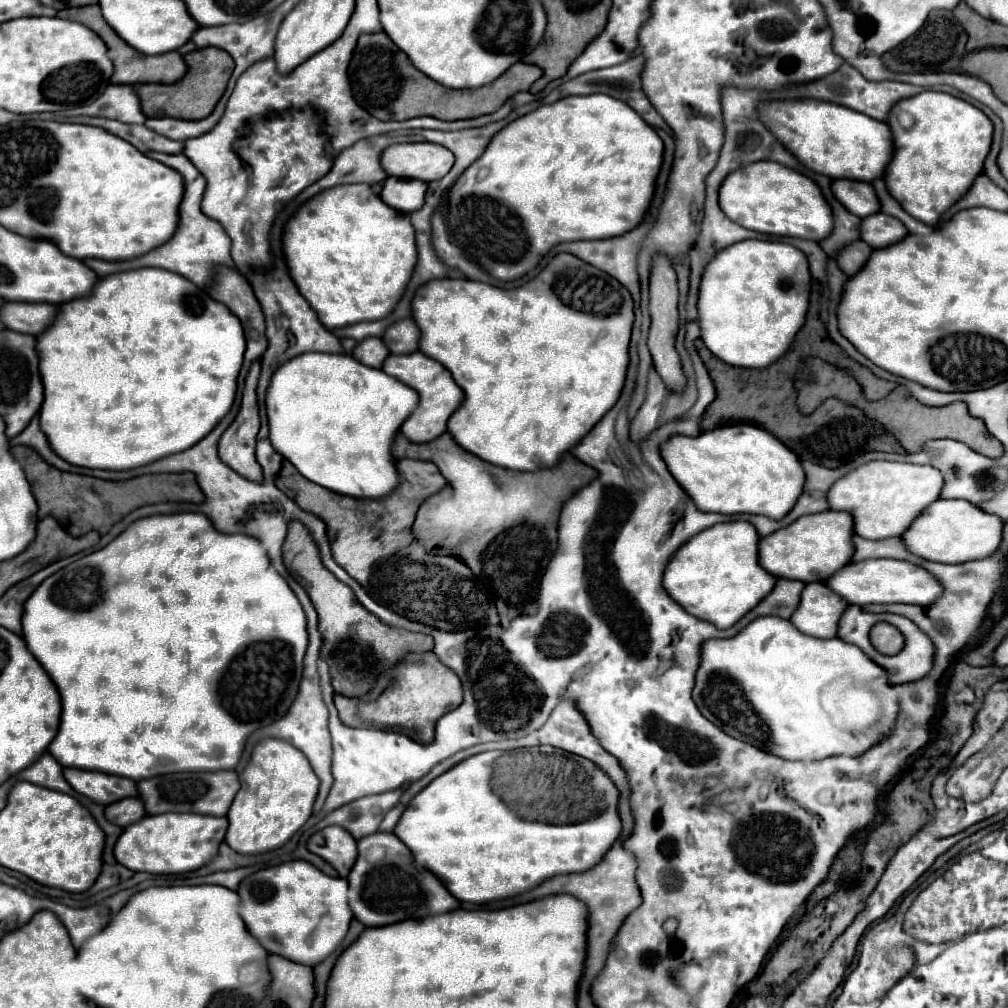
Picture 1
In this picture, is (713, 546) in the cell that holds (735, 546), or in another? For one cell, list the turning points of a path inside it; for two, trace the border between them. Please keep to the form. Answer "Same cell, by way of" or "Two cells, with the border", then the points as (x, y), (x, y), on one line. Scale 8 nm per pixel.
Same cell, by way of (725, 545)

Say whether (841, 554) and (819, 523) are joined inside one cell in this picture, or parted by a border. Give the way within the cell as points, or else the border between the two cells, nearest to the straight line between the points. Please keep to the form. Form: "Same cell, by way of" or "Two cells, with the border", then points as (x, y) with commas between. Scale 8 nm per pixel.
Same cell, by way of (843, 550)

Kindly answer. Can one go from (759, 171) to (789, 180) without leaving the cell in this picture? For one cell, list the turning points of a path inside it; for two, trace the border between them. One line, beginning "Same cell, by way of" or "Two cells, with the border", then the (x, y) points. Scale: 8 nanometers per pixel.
Same cell, by way of (772, 173)

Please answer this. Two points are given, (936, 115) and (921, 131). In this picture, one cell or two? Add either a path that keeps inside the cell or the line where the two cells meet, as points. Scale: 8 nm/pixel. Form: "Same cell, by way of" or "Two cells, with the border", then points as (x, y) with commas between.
Same cell, by way of (926, 120)

